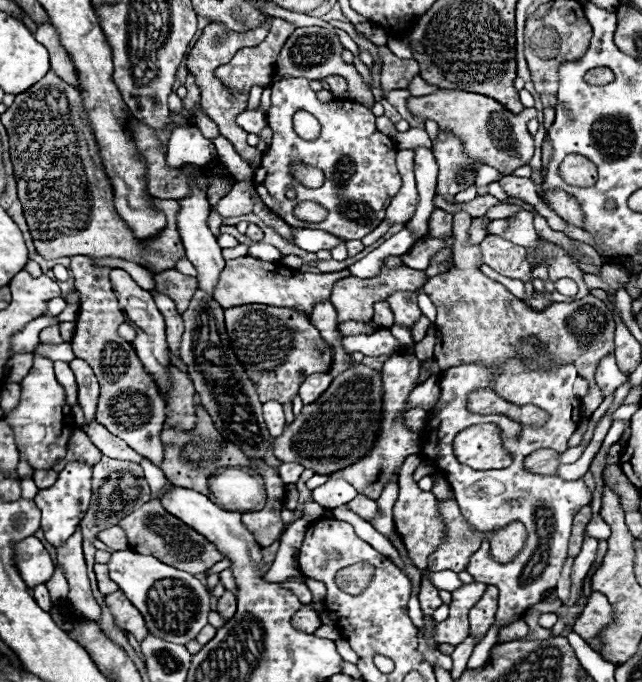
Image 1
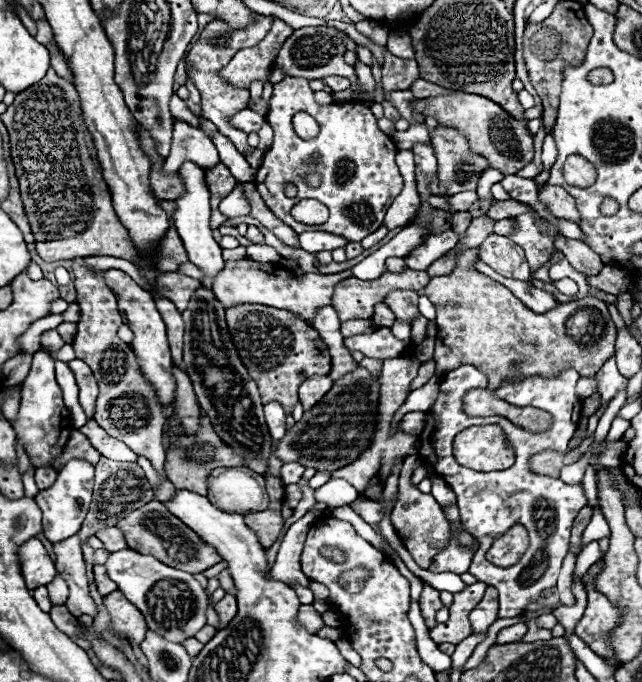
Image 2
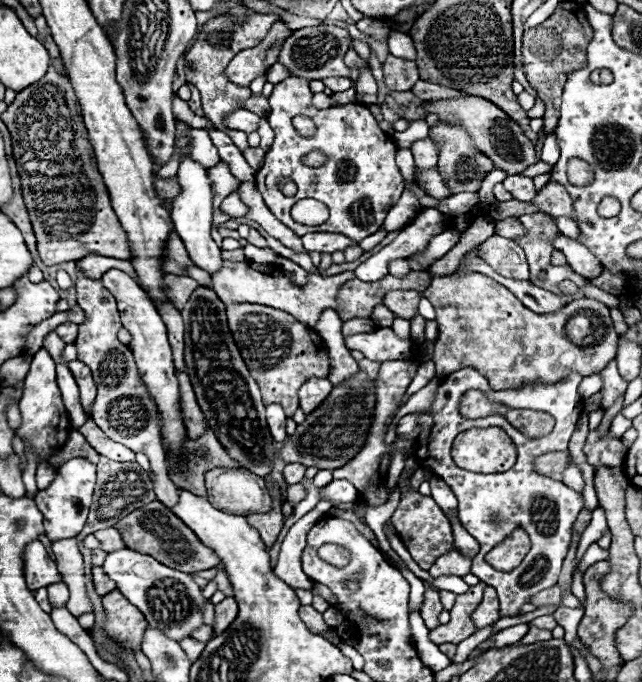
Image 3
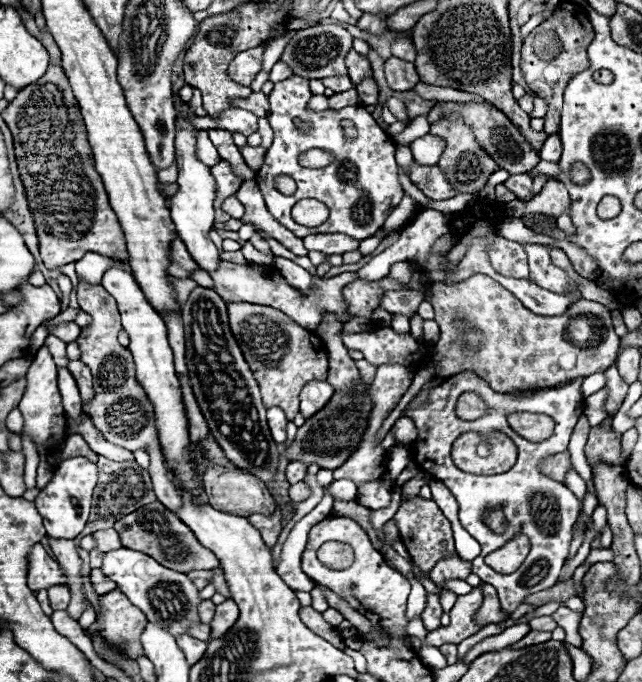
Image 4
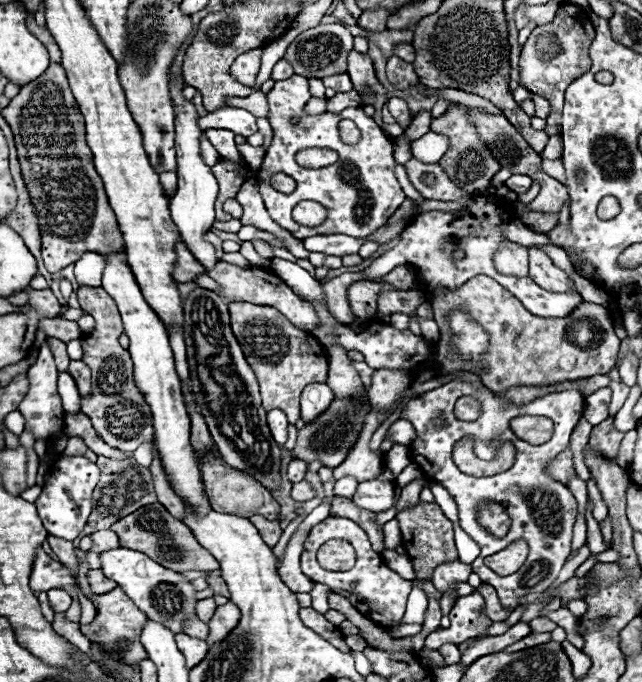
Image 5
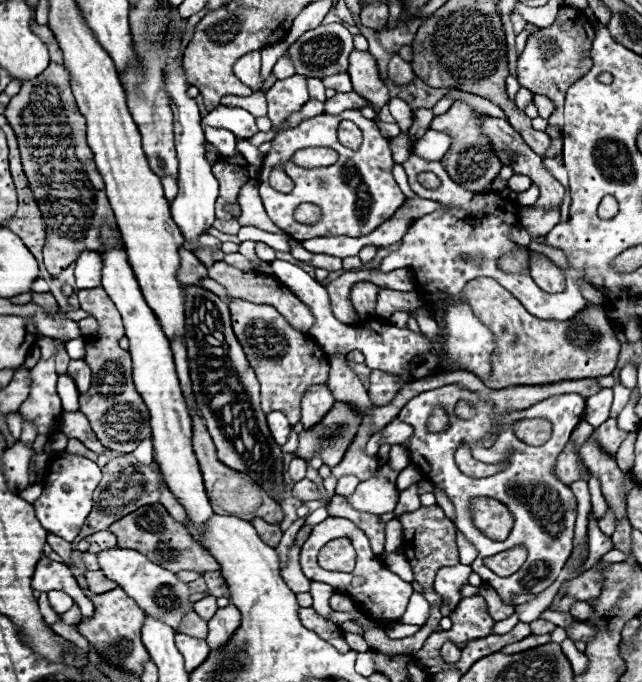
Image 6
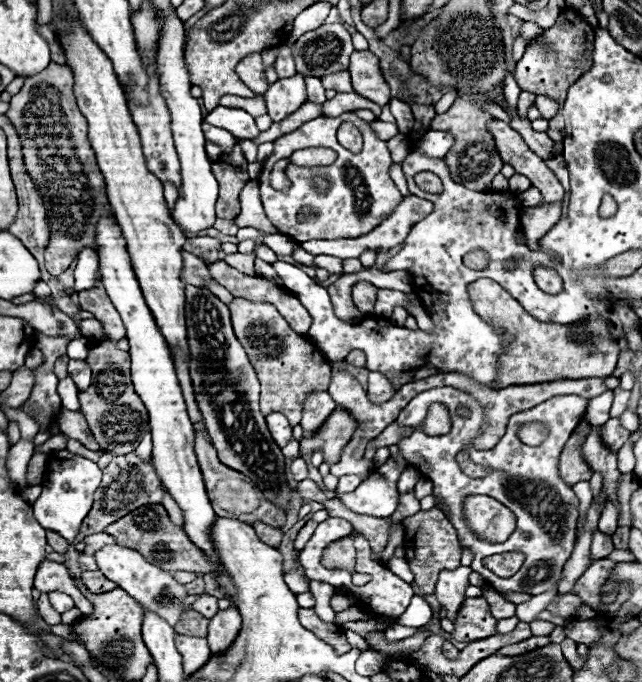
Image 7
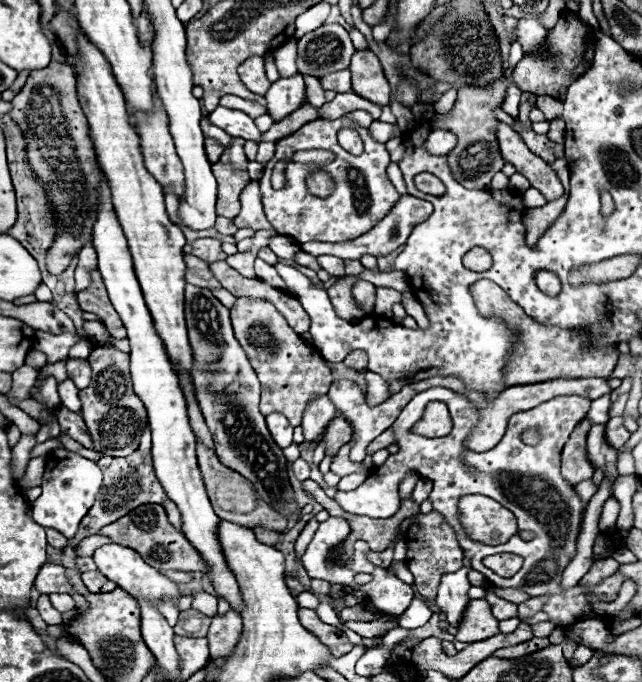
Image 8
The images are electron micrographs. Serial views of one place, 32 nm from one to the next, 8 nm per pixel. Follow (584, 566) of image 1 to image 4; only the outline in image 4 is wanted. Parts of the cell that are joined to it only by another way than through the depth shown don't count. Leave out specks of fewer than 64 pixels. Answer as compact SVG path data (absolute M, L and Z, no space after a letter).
M606 548L606 550L590 550L586 562L592 562L592 564L596 564L596 562L612 562L612 558L614 558L614 552L610 548Z

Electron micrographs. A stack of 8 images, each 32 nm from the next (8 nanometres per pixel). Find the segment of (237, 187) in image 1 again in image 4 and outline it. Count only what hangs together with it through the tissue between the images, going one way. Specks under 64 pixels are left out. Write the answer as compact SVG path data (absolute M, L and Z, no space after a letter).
M230 196L228 200L224 200L222 210L228 212L232 218L242 218L242 214L244 214L244 206L236 200L236 196Z

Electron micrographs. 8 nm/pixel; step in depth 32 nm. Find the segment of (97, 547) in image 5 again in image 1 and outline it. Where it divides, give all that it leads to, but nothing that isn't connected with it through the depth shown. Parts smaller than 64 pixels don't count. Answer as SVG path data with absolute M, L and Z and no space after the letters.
M110 526L102 532L98 532L98 538L110 548L110 550L122 550L122 548L128 548L128 542L126 542L126 534L122 528L118 526Z

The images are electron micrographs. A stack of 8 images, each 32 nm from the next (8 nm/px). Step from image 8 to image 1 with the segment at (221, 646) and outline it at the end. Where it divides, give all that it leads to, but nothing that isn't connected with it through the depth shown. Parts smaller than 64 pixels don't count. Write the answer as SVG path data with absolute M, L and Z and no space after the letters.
M226 590L224 596L222 596L222 598L218 600L218 604L216 604L216 612L222 616L224 622L230 620L230 618L234 616L234 612L236 612L236 596Z

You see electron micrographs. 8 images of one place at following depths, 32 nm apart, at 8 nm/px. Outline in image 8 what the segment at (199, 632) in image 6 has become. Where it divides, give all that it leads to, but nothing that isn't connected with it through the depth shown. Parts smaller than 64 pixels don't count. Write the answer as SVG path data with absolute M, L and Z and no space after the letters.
M190 608L180 612L178 624L174 626L174 632L186 637L206 637L211 620L210 617Z

